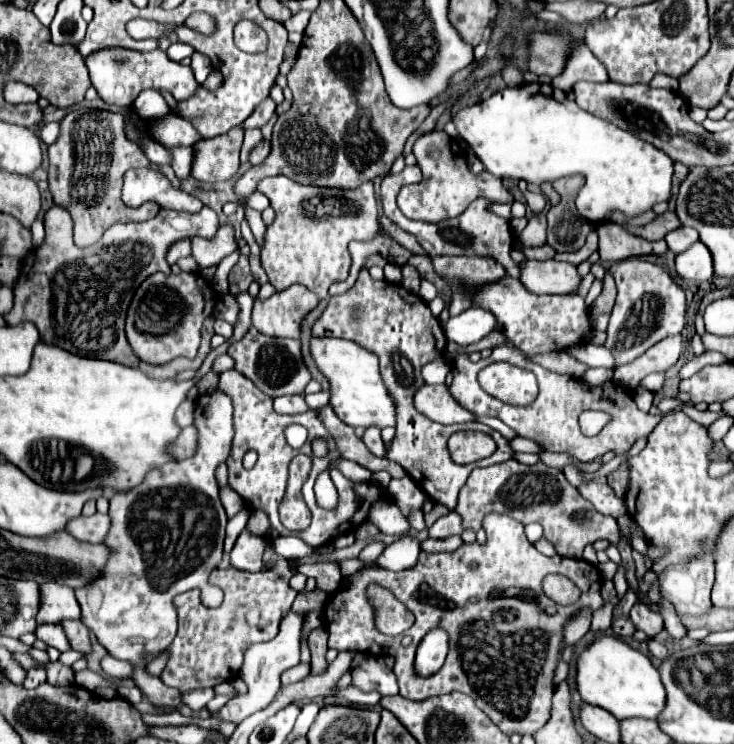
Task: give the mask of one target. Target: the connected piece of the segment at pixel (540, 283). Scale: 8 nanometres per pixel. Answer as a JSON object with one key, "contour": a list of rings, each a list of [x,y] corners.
{"contour":[[[523,261],[519,265],[519,281],[535,295],[565,295],[581,285],[575,265],[549,261]]]}

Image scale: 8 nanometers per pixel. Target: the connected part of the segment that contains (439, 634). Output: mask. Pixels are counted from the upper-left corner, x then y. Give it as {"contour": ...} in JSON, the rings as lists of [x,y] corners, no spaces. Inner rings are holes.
{"contour":[[[445,629],[429,631],[429,635],[425,635],[417,647],[415,671],[419,671],[419,675],[433,675],[445,663],[447,651],[449,651],[449,637]]]}

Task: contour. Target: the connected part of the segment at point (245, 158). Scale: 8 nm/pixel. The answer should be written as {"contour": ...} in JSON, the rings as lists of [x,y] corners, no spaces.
{"contour":[[[248,129],[244,132],[243,145],[240,151],[241,163],[249,162],[249,153],[251,149],[253,149],[262,139],[263,135],[260,129]]]}

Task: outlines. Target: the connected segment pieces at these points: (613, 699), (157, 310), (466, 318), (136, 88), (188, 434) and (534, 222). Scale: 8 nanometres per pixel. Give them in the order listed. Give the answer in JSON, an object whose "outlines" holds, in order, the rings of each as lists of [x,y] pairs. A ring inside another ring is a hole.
{"outlines":[[[[613,635],[597,637],[579,657],[577,657],[577,691],[585,703],[599,705],[607,709],[617,719],[643,717],[657,719],[659,711],[665,707],[665,687],[659,679],[657,669],[651,665],[649,657],[633,649],[625,641]]],[[[197,273],[149,275],[135,291],[133,301],[127,309],[125,335],[129,347],[139,359],[151,365],[165,365],[179,355],[195,359],[201,345],[201,325],[209,315],[213,315],[215,301],[217,293],[213,291],[211,283],[207,283]]],[[[471,307],[471,309],[463,311],[461,315],[451,317],[443,325],[443,331],[449,341],[453,341],[457,345],[471,345],[471,343],[481,341],[495,327],[497,327],[497,319],[495,319],[495,315],[491,315],[491,311]]],[[[111,49],[111,51],[101,51],[101,55],[91,55],[91,59],[85,61],[89,69],[91,83],[95,85],[99,97],[105,103],[117,105],[117,107],[131,107],[137,95],[145,89],[155,89],[155,91],[167,91],[175,97],[175,101],[185,101],[195,95],[199,89],[199,83],[193,77],[191,67],[185,67],[181,63],[175,63],[167,59],[163,51],[149,51],[149,53],[139,53],[139,51],[127,51],[127,49]]],[[[187,427],[179,433],[179,437],[167,447],[167,453],[173,459],[185,459],[195,453],[195,443],[197,443],[197,431],[195,427]]],[[[545,213],[533,215],[525,227],[525,231],[519,235],[519,241],[525,247],[539,247],[545,245],[545,229],[547,229],[547,219]]]]}

